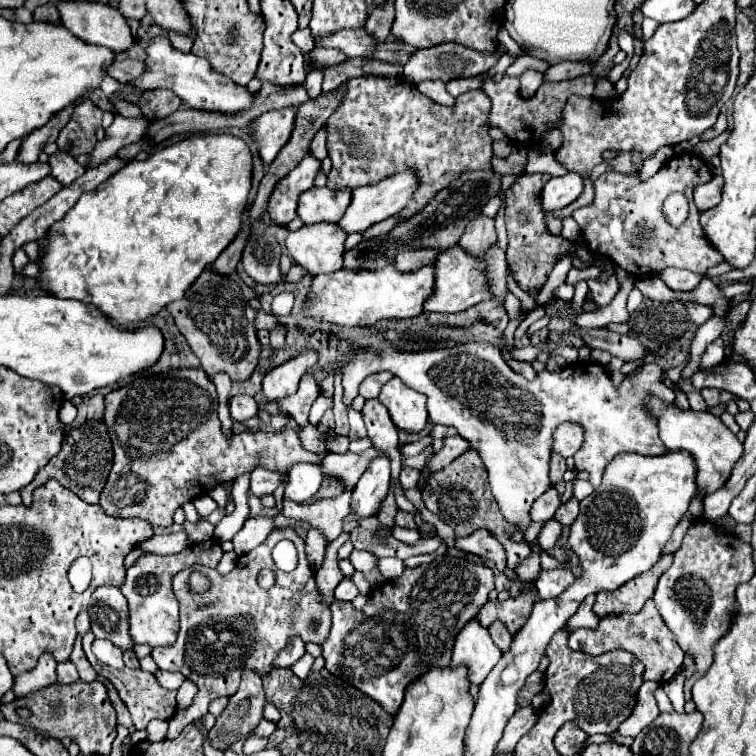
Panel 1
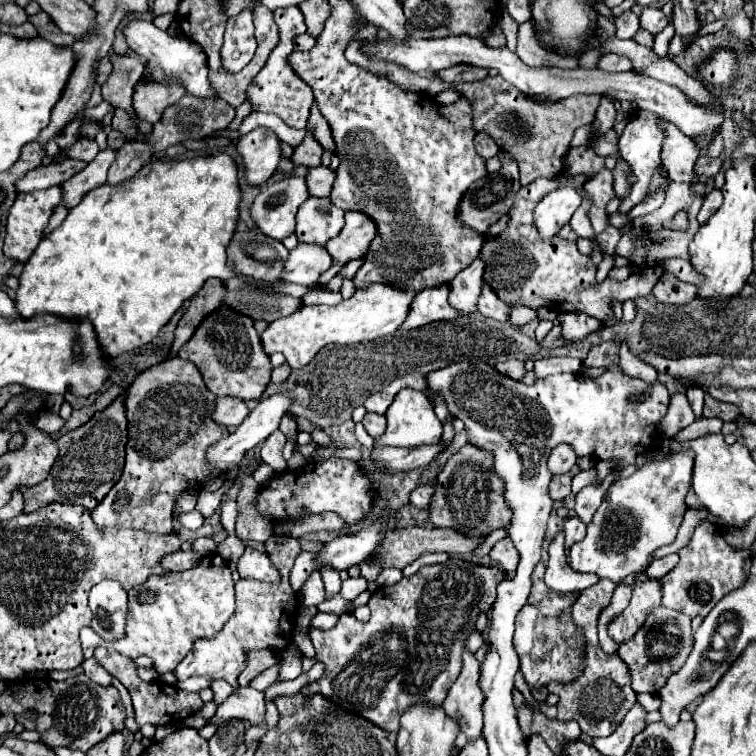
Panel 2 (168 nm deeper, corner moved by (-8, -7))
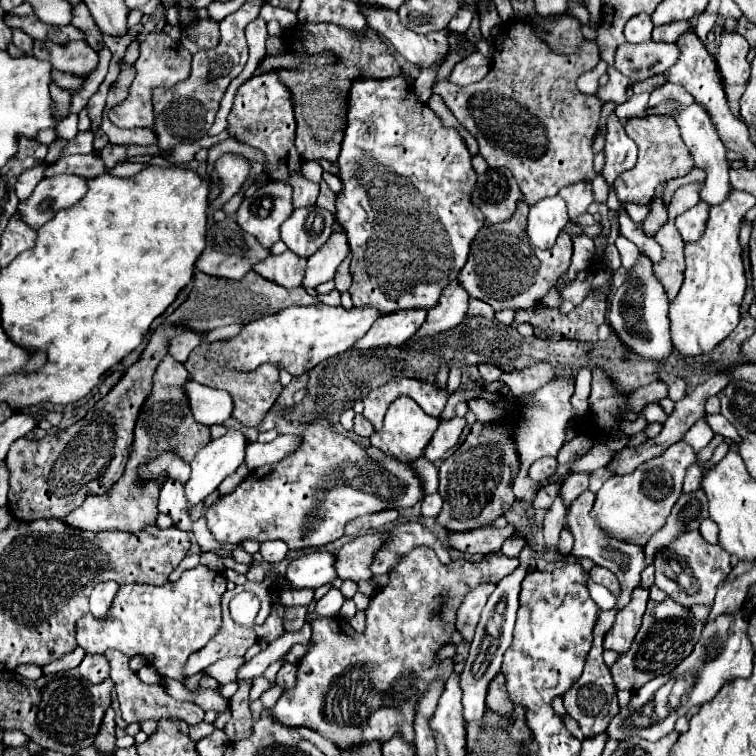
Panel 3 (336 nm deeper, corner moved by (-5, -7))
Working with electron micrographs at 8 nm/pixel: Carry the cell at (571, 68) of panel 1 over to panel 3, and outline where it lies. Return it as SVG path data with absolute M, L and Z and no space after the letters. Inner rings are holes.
M643 42L643 44L621 44L615 52L615 68L631 80L645 80L653 74L665 72L679 58L677 44L665 42Z

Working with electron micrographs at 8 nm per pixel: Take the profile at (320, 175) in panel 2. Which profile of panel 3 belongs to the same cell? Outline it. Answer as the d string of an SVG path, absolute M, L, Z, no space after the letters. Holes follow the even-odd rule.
M305 160L305 162L301 164L301 170L299 170L299 174L301 174L305 180L309 180L309 182L315 182L315 184L319 184L319 182L321 182L323 168L321 168L317 162L313 162L313 160Z

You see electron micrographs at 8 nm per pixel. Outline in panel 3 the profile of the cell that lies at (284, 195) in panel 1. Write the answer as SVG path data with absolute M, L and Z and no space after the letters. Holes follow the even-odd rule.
M267 182L243 200L235 220L245 232L257 236L263 246L271 248L281 238L279 228L293 210L293 188L285 182Z

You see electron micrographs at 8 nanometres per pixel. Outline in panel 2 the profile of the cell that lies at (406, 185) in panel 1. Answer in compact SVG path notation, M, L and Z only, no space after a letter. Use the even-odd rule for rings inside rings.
M346 212L346 224L340 234L328 240L326 250L332 256L332 264L346 264L350 260L362 258L368 244L376 236L376 226L362 212Z

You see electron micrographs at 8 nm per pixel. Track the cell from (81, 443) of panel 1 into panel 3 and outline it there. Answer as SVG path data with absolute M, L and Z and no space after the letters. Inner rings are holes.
M169 324L159 326L143 350L141 360L123 374L113 390L103 396L83 420L65 430L51 430L45 438L19 438L11 444L5 460L11 472L7 508L11 510L13 518L37 520L67 516L79 508L87 496L105 494L121 478L131 452L133 426L139 408L151 392L153 372L157 364L169 354L171 338L185 332L189 330L173 328Z

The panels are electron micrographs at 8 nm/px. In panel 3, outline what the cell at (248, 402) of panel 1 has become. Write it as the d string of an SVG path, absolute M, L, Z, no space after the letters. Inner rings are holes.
M193 380L185 384L185 390L191 402L191 412L197 422L213 426L213 424L223 424L225 420L231 418L233 398L229 396L229 392L209 388Z

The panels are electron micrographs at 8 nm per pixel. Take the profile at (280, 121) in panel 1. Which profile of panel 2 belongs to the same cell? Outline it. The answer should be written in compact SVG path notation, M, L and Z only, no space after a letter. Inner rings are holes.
M254 128L234 140L234 146L242 156L244 176L250 186L262 186L276 172L280 162L280 140L270 130Z

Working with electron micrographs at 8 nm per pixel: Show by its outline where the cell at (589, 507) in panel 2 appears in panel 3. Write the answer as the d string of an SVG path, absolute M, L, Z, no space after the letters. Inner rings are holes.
M585 490L569 508L569 514L567 514L567 524L569 524L569 530L571 534L575 536L575 546L571 550L573 556L587 556L591 558L595 564L599 566L605 566L609 568L611 572L617 574L617 578L621 580L621 588L623 588L623 594L617 602L619 608L623 608L627 602L629 602L629 594L633 588L639 586L639 580L641 580L641 572L645 568L645 562L643 562L643 548L641 546L635 546L635 544L627 544L627 542L619 542L615 540L613 536L609 536L607 532L603 532L595 522L593 518L589 516L591 508L593 508L593 502L595 502L595 494L591 490Z

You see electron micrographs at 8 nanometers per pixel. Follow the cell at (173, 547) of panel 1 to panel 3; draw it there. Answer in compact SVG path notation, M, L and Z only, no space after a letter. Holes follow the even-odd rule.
M315 420L301 436L305 440L297 452L289 454L279 464L253 470L251 476L235 488L235 492L221 496L207 508L207 528L217 542L239 544L241 540L283 540L291 550L323 546L339 540L345 534L345 524L355 520L357 516L381 512L385 508L407 508L423 498L421 482L411 472L409 464L393 458L375 464L361 446L345 436L331 432L331 424L327 420Z

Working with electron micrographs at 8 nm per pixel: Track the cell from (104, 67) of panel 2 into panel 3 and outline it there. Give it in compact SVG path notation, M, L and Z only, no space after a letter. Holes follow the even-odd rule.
M35 42L33 56L37 60L47 60L53 68L71 72L77 76L91 74L99 64L99 54L85 42L71 42L71 44L55 44L55 42Z

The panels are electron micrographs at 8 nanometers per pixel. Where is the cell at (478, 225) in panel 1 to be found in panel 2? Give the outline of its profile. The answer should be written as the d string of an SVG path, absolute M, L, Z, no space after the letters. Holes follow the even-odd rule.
M476 258L468 268L460 270L460 274L450 282L448 302L462 316L476 312L476 304L482 288L482 270L484 270L484 262Z

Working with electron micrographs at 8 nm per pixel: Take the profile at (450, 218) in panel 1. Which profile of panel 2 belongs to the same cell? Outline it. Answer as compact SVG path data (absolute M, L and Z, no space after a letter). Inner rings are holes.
M500 154L500 162L502 162L502 168L494 174L488 174L488 176L476 180L460 202L460 220L480 234L484 234L488 230L488 226L498 222L510 210L510 206L514 204L514 196L520 190L516 160L512 160L512 156L508 156L508 154Z

